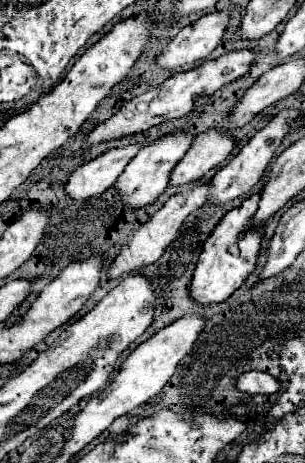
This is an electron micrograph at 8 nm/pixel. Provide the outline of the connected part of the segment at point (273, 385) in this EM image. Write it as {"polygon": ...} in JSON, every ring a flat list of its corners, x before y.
{"polygon":[[247,371,237,377,235,387,247,395,271,395,279,389,279,381,273,379,269,373]]}

